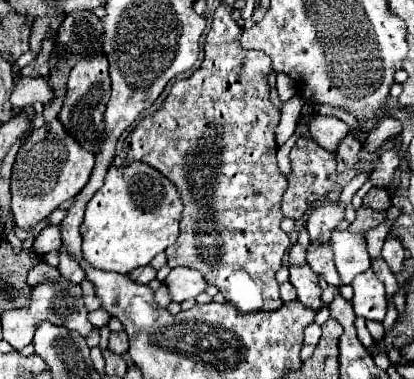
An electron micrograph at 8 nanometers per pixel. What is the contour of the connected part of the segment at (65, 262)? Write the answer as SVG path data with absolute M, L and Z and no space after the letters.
M63 248L59 250L59 254L61 254L61 262L59 262L57 268L59 268L61 276L63 276L67 282L71 282L71 284L83 282L85 274L81 272L81 266L79 266L75 260L69 260L69 256L65 256L65 250L63 250Z

